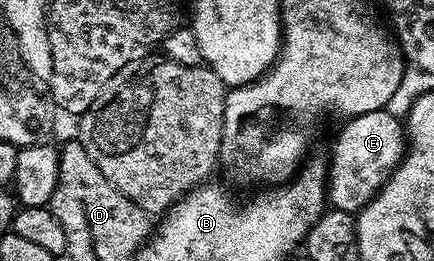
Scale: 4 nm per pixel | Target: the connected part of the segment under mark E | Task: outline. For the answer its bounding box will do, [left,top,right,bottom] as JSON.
[328,108,408,214]

